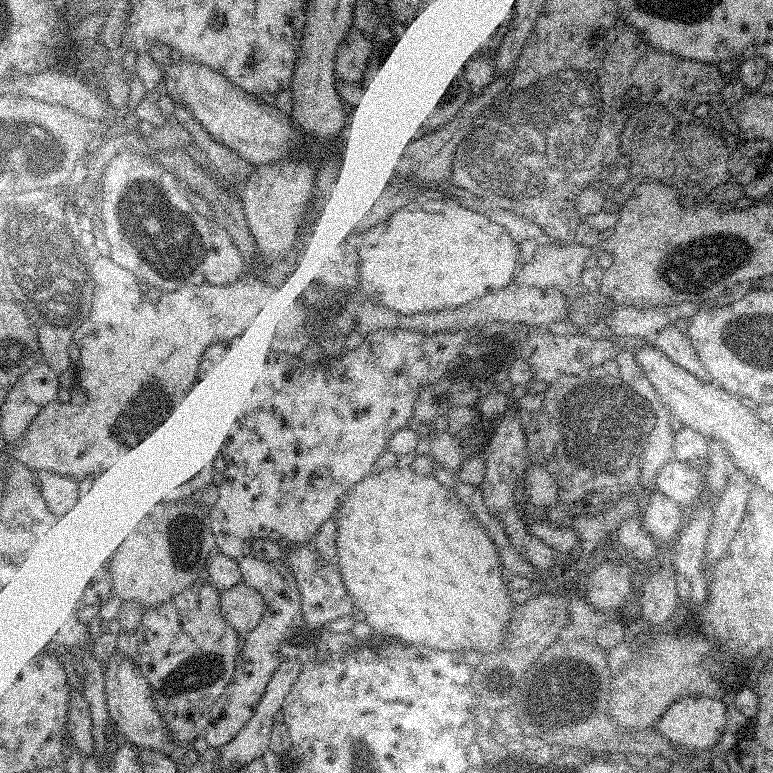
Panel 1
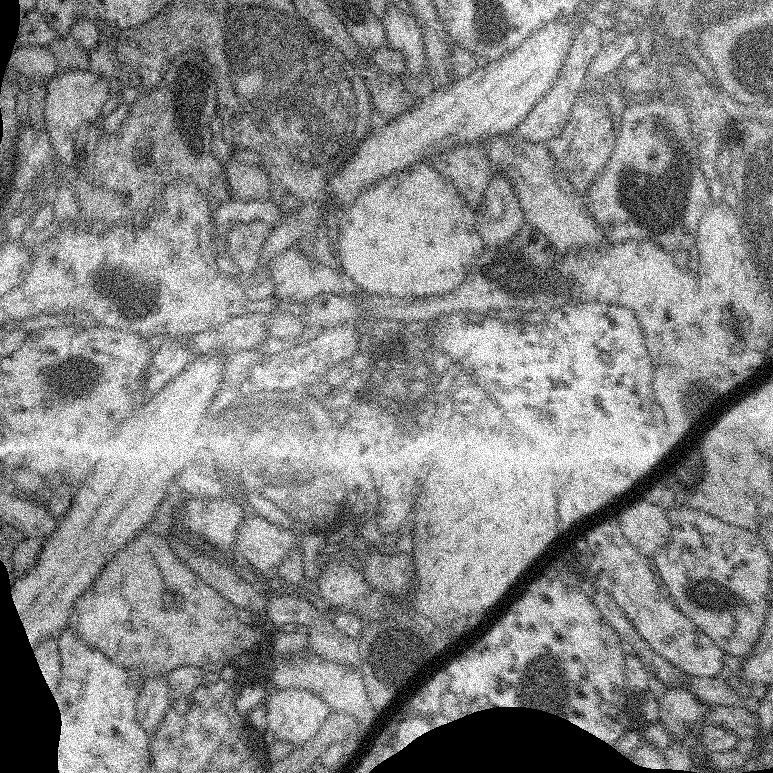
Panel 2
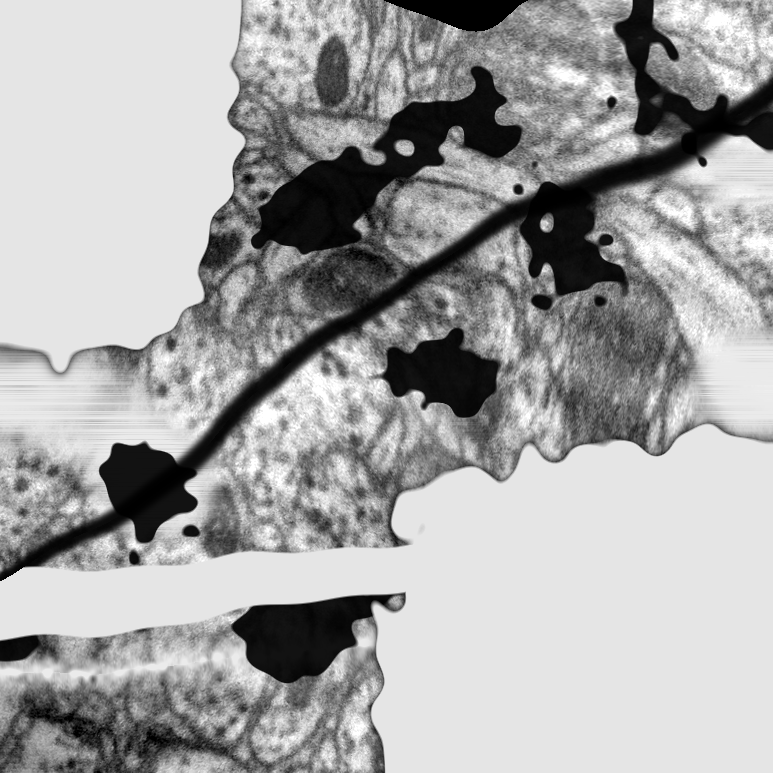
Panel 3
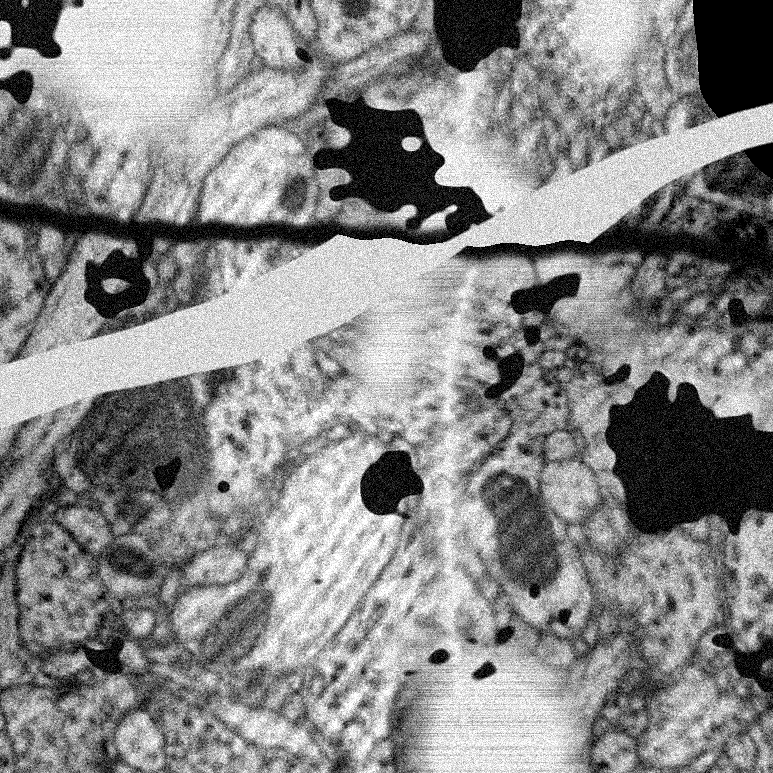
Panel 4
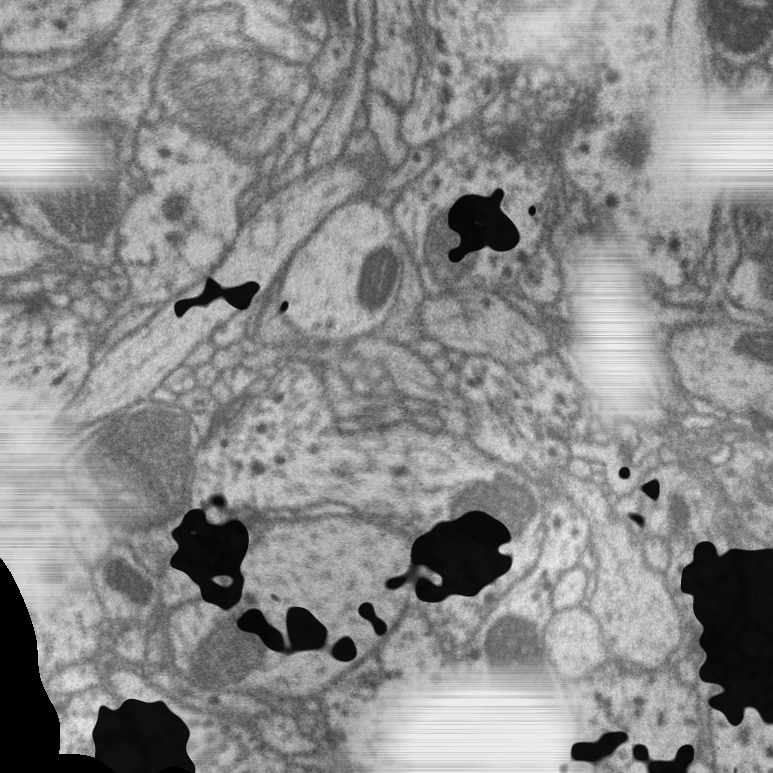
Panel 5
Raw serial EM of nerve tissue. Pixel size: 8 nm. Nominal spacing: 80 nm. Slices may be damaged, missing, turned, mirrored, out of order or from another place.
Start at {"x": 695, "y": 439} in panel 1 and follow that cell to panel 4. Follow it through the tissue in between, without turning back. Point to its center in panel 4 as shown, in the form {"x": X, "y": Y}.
{"x": 91, "y": 531}

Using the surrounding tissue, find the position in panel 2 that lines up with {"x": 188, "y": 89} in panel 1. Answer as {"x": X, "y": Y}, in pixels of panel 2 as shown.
{"x": 577, "y": 34}

